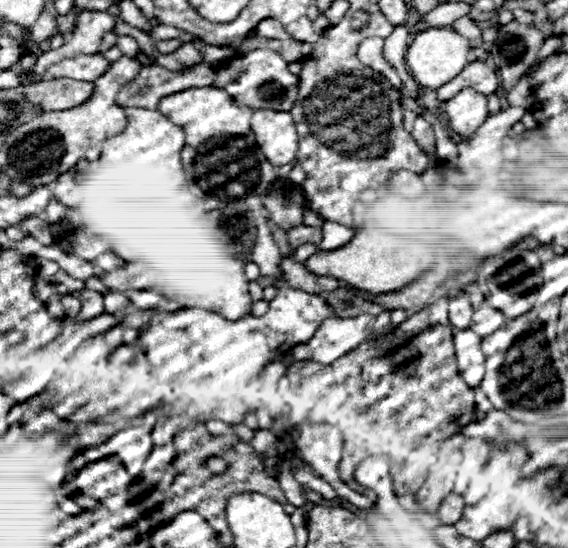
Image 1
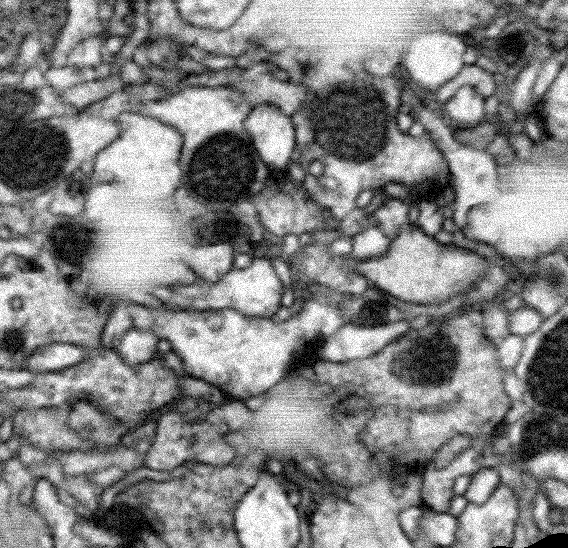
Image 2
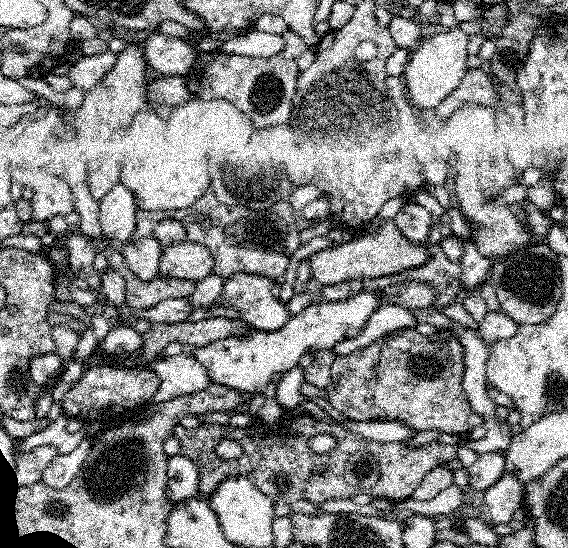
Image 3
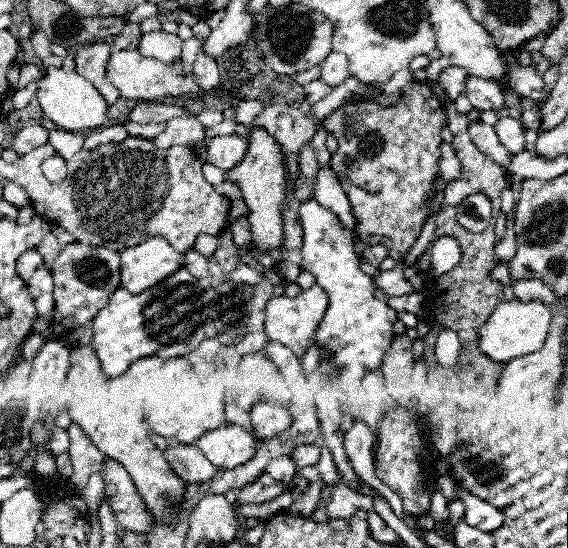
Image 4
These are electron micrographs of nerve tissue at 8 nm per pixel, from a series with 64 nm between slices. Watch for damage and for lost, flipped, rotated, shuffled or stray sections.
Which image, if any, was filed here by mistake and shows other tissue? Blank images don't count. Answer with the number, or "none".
none

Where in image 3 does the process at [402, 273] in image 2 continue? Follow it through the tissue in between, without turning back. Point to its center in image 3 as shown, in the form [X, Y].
[371, 255]

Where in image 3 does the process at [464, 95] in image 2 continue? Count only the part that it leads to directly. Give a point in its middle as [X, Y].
[483, 173]

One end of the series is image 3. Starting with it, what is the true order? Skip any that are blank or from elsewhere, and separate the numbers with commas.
3, 4, 1, 2

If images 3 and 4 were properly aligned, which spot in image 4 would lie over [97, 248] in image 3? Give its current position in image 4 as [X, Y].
[261, 470]

